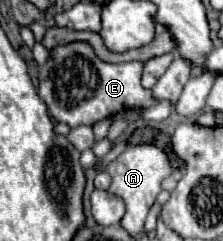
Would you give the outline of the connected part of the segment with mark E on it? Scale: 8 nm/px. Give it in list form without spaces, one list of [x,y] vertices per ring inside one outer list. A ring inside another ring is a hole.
[[[72,42],[56,46],[50,52],[50,60],[40,68],[38,94],[46,102],[48,112],[56,122],[64,122],[70,128],[80,124],[92,126],[102,118],[114,116],[116,112],[156,104],[150,90],[142,88],[140,76],[142,62],[108,64],[102,62],[86,42]]]

